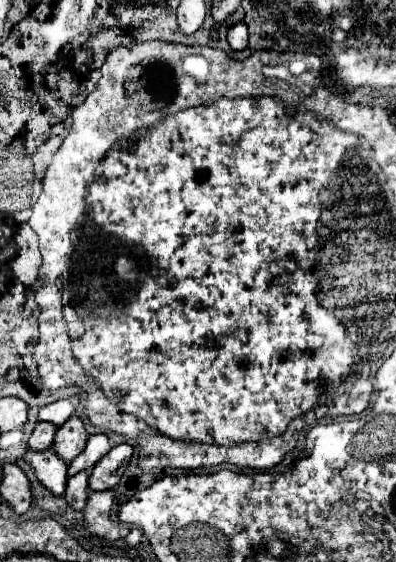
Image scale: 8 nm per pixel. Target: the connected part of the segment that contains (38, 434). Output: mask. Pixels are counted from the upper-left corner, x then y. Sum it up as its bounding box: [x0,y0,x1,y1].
[30,422,56,450]

